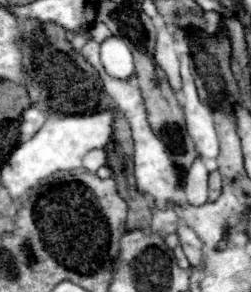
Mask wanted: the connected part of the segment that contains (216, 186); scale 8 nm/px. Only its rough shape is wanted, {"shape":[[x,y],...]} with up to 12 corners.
{"shape":[[218,171],[210,173],[208,201],[216,201],[222,193],[222,177]]}

